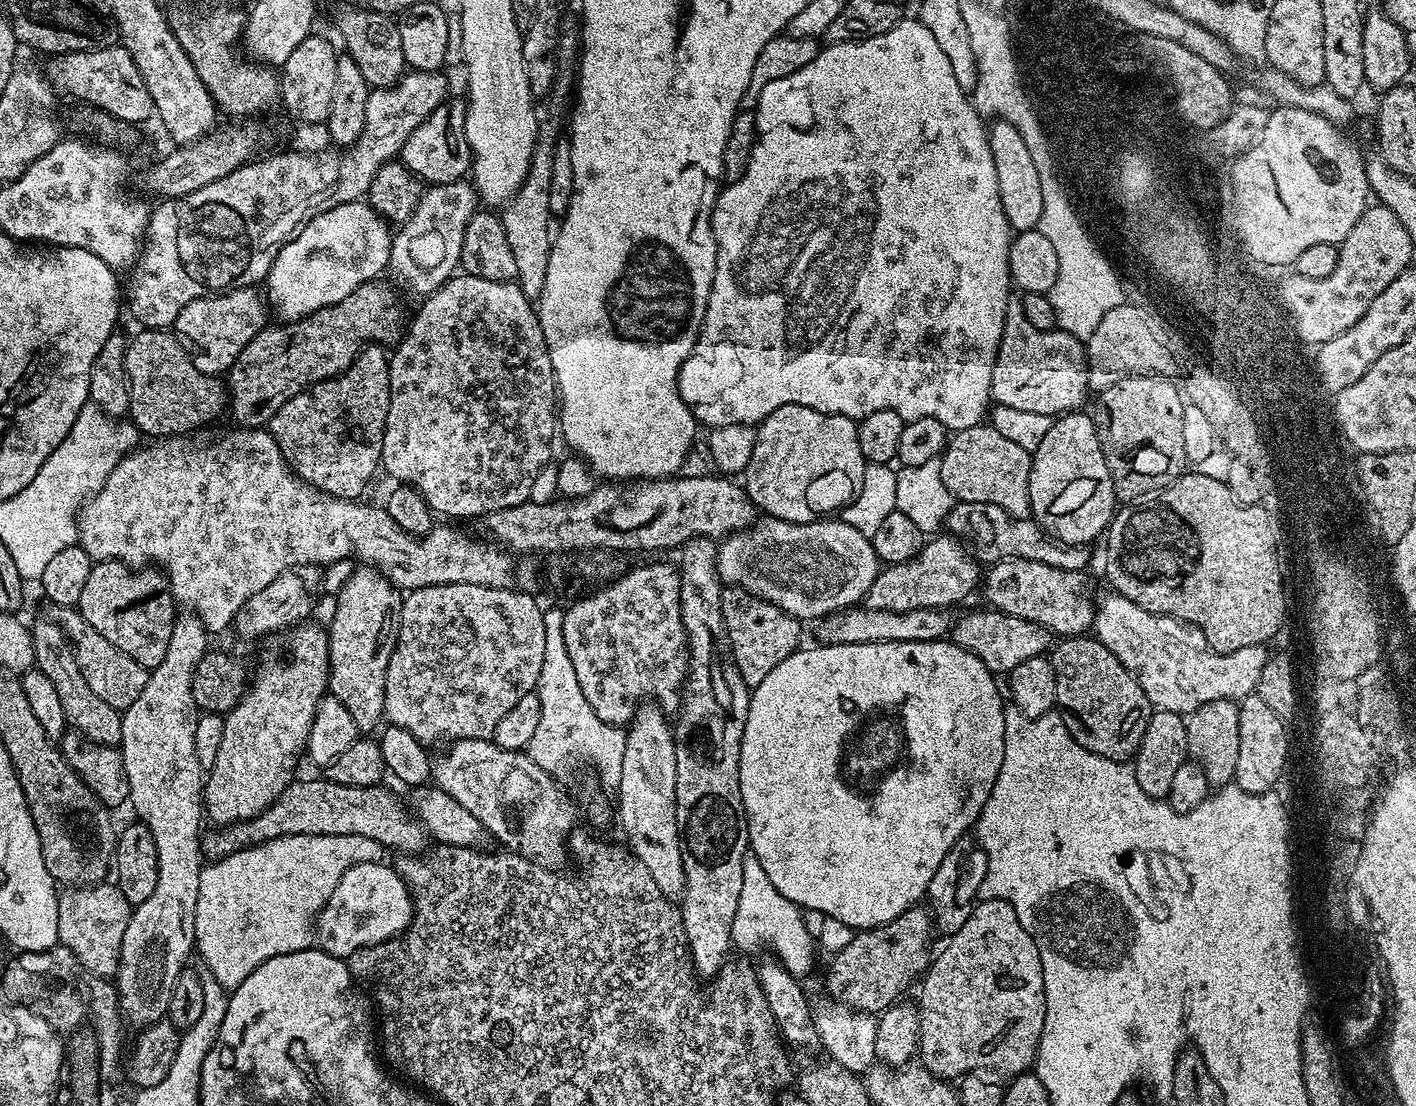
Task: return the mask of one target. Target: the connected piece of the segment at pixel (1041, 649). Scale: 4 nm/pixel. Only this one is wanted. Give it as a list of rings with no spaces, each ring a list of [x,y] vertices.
[[[987,610],[988,612],[970,612],[960,620],[957,619],[950,629],[950,639],[960,644],[970,654],[982,658],[982,662],[994,674],[1010,674],[1026,658],[1043,656],[1053,647],[1054,636],[1038,622],[1026,622],[1026,618],[1014,618],[1005,612]]]

